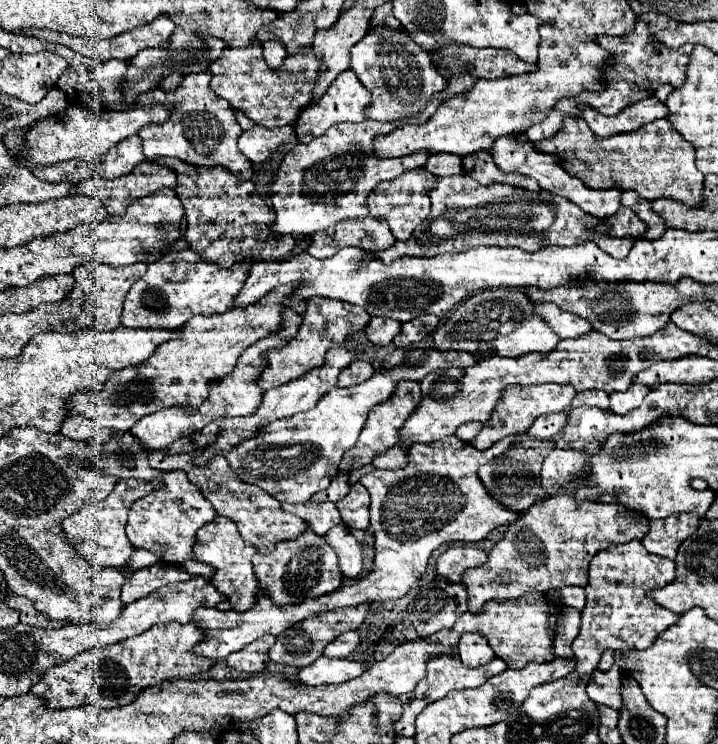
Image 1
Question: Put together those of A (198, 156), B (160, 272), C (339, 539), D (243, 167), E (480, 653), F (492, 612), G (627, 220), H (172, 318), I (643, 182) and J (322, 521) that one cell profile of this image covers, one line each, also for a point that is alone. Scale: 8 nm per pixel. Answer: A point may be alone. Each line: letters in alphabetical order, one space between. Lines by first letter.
A D
B H
C
E
F
G
I
J

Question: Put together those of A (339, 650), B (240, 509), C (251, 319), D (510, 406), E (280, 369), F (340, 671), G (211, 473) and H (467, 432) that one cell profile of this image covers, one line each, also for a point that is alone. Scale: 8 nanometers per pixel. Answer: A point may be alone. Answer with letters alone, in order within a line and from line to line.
A
B G
C
D
E
F
H

